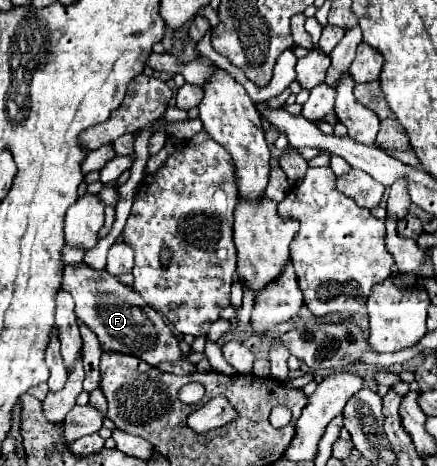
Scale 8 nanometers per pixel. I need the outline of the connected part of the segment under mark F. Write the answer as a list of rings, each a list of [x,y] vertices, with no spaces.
[[[69,264],[63,270],[61,288],[67,290],[75,300],[75,314],[83,324],[93,330],[103,350],[115,350],[137,356],[151,366],[159,362],[173,362],[181,358],[177,336],[171,332],[165,318],[155,312],[131,286],[121,284],[115,276],[105,270],[93,270],[87,264]]]

